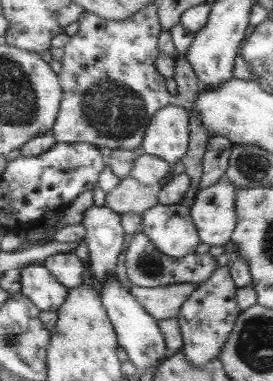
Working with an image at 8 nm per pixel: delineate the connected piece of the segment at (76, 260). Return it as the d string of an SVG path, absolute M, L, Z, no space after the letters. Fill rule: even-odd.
M64 253L50 257L45 266L71 290L83 287L85 284L85 264L75 253Z

